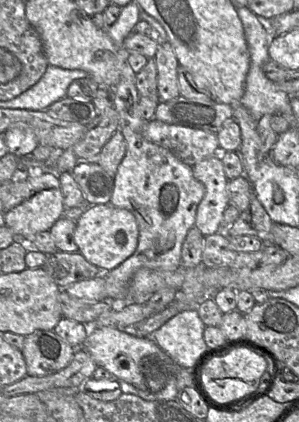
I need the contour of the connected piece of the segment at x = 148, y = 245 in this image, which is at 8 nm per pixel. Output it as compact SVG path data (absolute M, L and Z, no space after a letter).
M126 62L121 79L113 89L113 107L119 115L118 130L121 131L126 140L127 149L114 176L114 188L110 204L127 209L135 216L139 228L139 241L132 256L115 269L103 273L106 284L106 299L128 299L129 283L140 268L175 271L181 266L182 245L188 231L195 226L197 208L205 194L205 187L194 177L191 166L180 161L168 149L147 140L143 136L144 124L148 121L139 115L140 96L135 80L136 73Z

